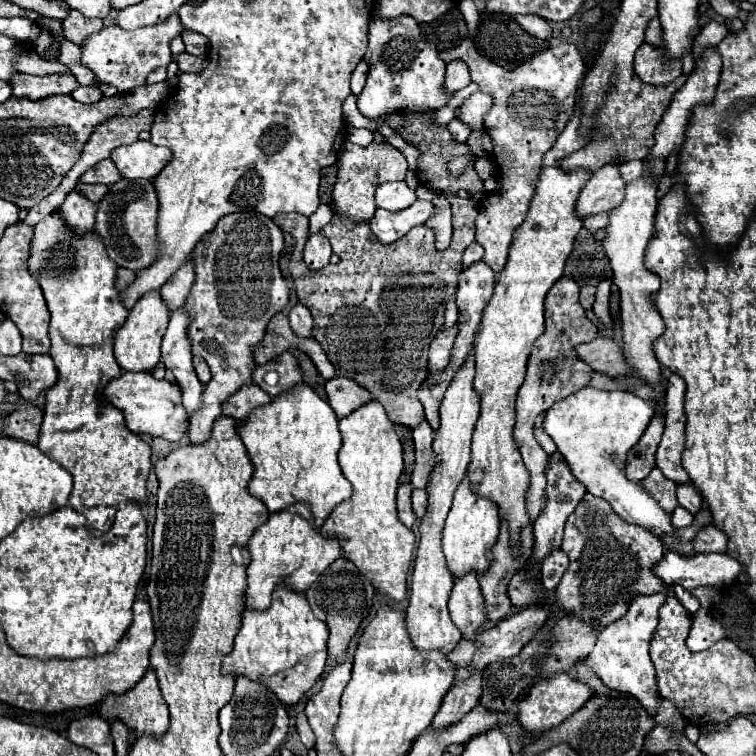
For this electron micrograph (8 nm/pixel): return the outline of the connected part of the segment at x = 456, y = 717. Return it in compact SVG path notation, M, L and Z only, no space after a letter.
M473 672L465 682L455 684L447 692L439 712L431 722L433 730L443 732L445 728L457 724L467 712L473 710L473 706L479 704L479 696L481 696L481 672Z

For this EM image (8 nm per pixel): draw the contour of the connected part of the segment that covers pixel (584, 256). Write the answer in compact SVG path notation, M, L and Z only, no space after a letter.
M581 230L575 240L575 248L567 260L565 274L573 278L579 286L593 284L597 286L601 280L611 278L611 264L605 256L601 242L589 230Z

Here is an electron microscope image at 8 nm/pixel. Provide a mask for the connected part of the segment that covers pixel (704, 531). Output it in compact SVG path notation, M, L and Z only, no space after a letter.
M705 526L697 532L693 540L695 552L725 552L727 550L727 536L721 534L715 526Z

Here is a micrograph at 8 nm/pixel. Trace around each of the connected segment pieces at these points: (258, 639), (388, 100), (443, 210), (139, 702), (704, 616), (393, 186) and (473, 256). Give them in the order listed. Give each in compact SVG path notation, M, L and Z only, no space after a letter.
M279 586L273 592L273 604L267 612L247 612L243 616L235 648L223 658L221 672L259 682L267 686L283 706L295 706L325 670L327 638L329 630L313 616L305 596Z
M401 16L393 20L373 18L369 22L369 48L365 52L369 62L367 84L357 98L359 112L367 118L385 116L389 112L427 112L437 110L449 102L449 94L443 92L445 62L439 60L437 48L423 40L421 28L413 16Z
M435 196L433 198L433 206L435 206L435 216L429 218L425 222L427 228L433 228L435 234L435 248L438 251L445 250L450 246L452 239L452 214L449 208L449 202L445 202L443 196Z
M147 670L147 676L135 686L131 688L129 692L117 696L117 694L109 694L103 702L101 702L101 708L99 708L99 716L107 722L113 722L113 720L119 720L123 722L129 730L135 732L135 736L155 736L155 738L161 738L165 736L167 728L169 728L169 710L167 710L167 704L159 692L159 684L157 684L157 678L155 678L155 672L153 670Z
M699 608L693 614L693 624L691 624L691 632L687 638L687 646L693 652L701 652L701 650L713 646L715 642L719 642L723 638L725 638L723 626L715 618L711 618L705 610Z
M385 182L375 190L375 202L383 210L403 210L415 202L415 192L405 182Z
M473 242L469 248L465 248L465 254L463 254L463 266L469 266L471 262L477 262L483 258L483 248L481 244Z

